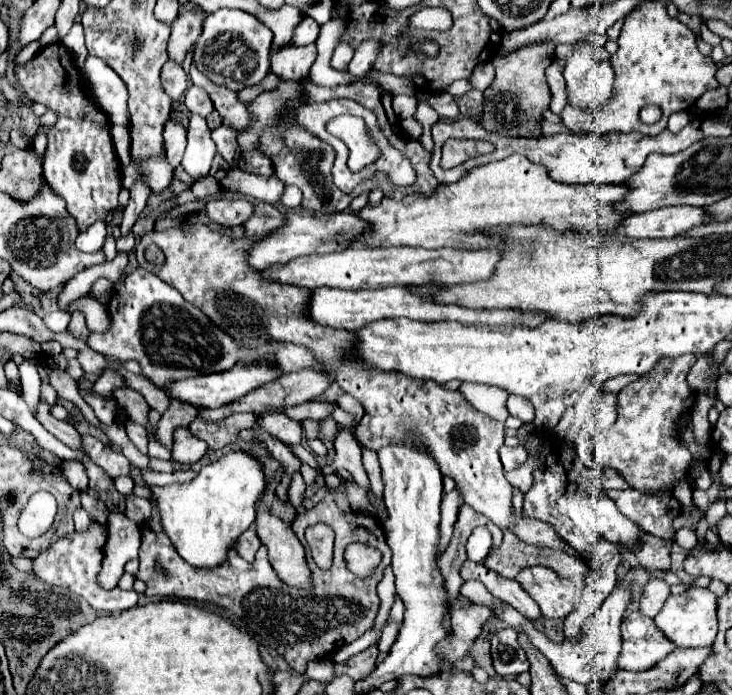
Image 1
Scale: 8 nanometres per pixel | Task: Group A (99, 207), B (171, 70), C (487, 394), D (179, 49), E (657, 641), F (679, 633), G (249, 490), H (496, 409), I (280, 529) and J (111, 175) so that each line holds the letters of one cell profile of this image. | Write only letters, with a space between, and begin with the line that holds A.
A J
B
C H
D
E
F
G
I

